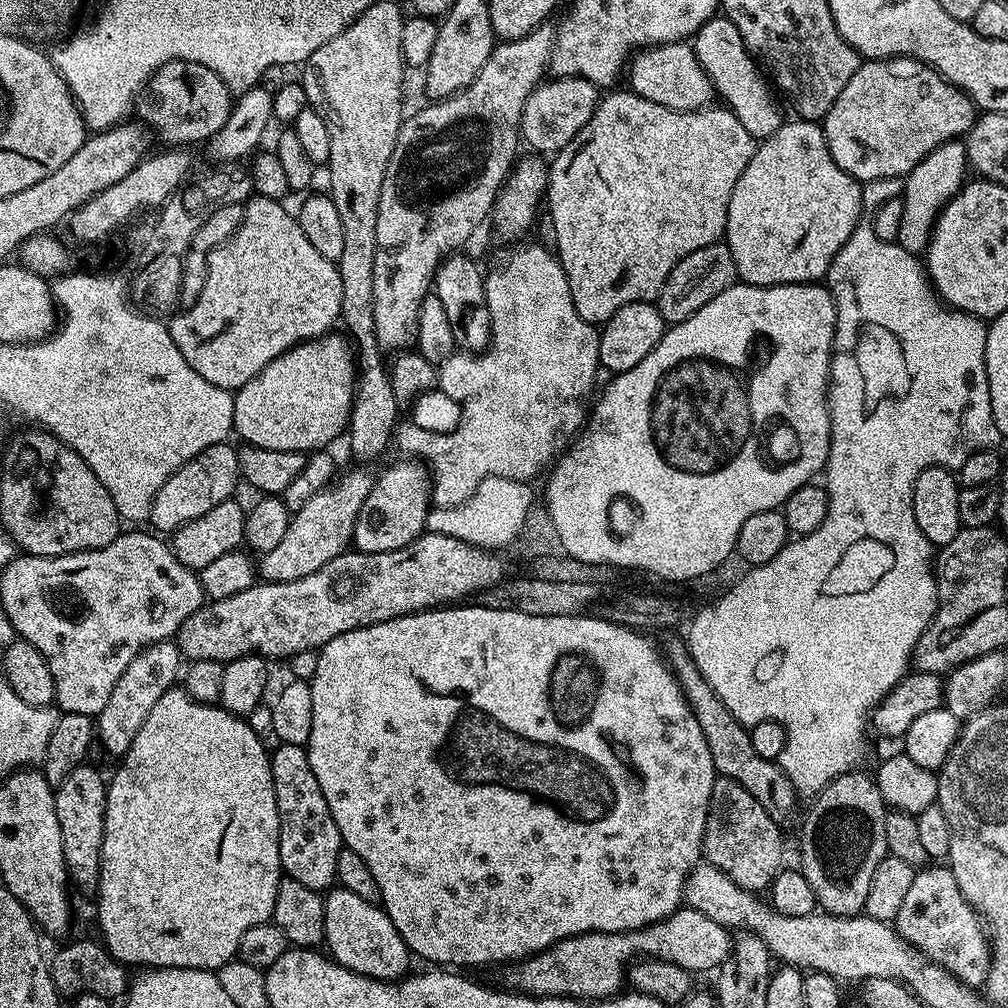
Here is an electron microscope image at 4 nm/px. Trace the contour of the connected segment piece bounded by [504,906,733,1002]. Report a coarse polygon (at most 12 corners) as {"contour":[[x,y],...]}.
{"contour":[[681,906],[629,932],[559,940],[509,967],[509,989],[607,1000],[629,964],[719,969],[729,929]]}

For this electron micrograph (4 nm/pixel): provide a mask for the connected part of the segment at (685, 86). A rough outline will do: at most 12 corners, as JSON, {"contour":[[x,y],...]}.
{"contour":[[691,43],[637,51],[627,87],[646,102],[697,112],[714,100]]}

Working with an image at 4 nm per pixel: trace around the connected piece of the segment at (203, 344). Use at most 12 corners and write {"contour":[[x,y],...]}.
{"contour":[[253,195],[167,321],[215,388],[331,333],[340,269]]}

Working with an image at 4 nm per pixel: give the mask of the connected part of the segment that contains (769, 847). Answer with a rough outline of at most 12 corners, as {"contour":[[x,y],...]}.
{"contour":[[730,778],[710,794],[702,856],[740,888],[771,889],[781,825]]}

